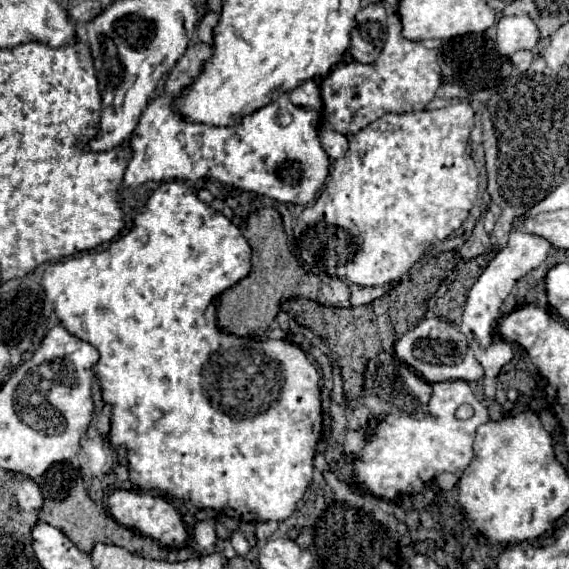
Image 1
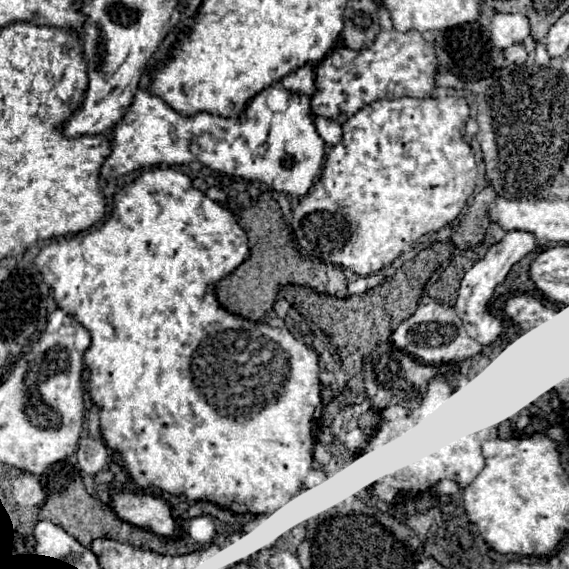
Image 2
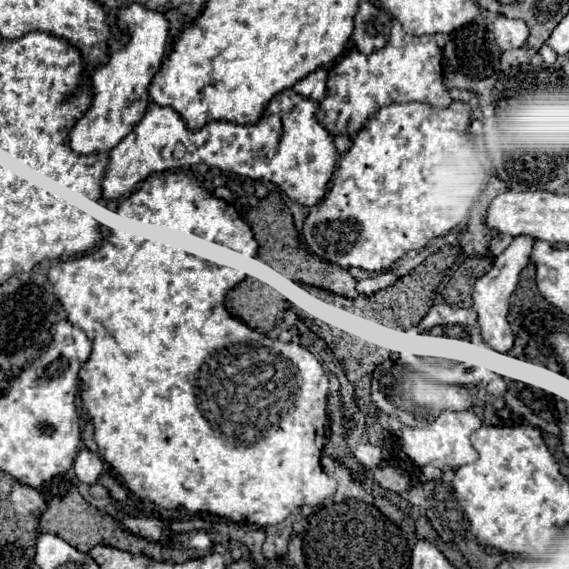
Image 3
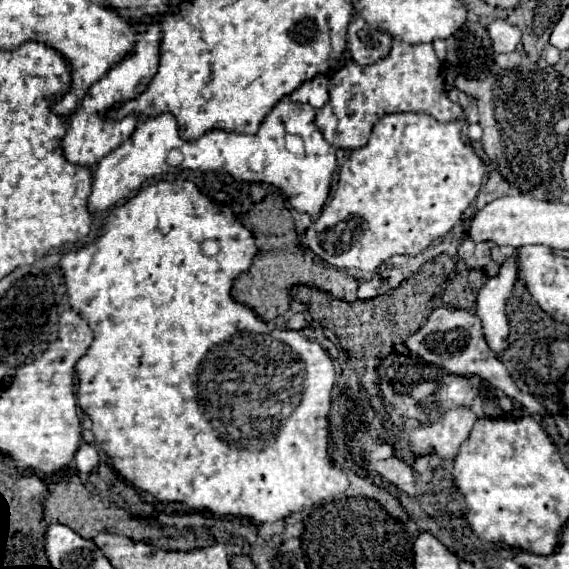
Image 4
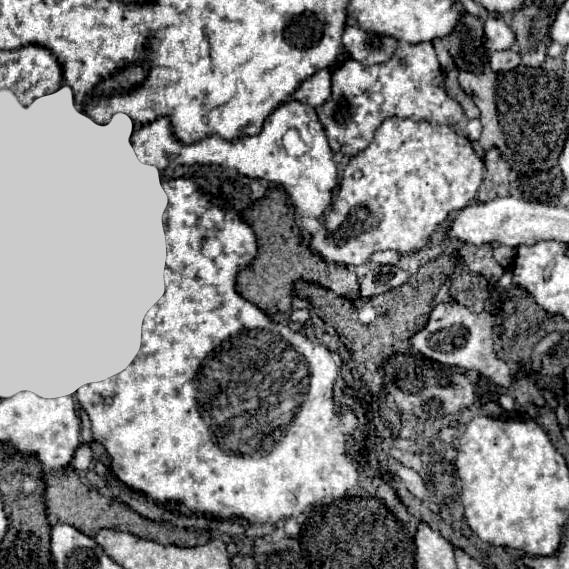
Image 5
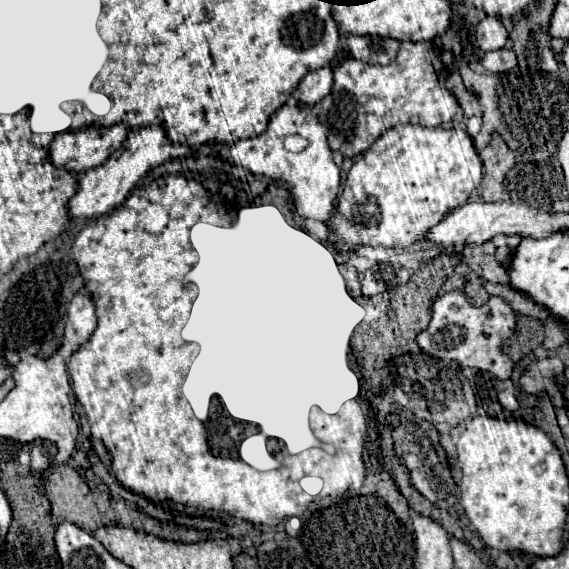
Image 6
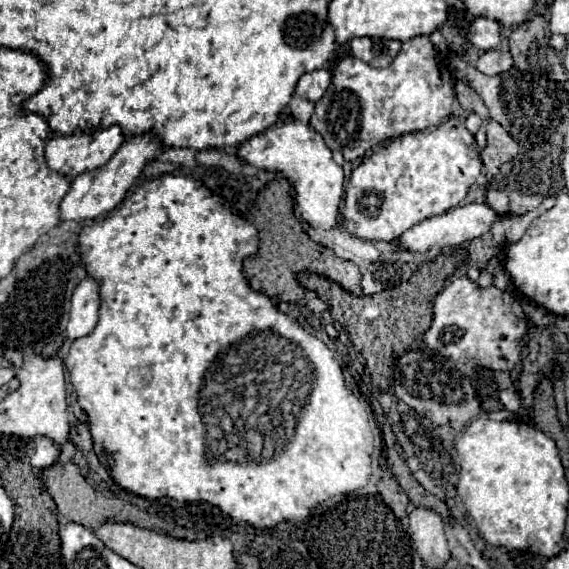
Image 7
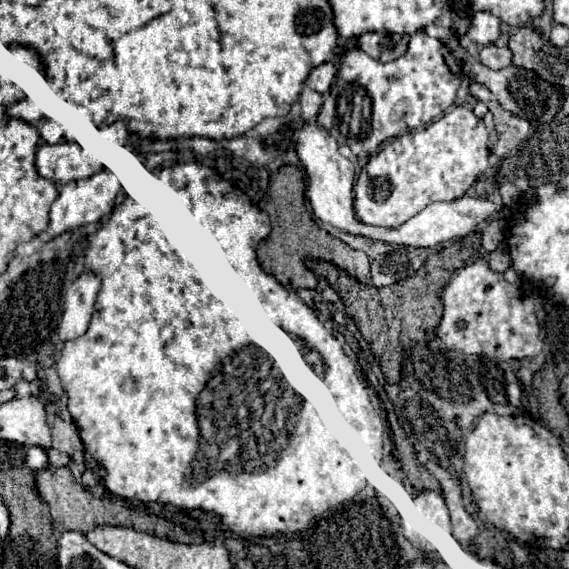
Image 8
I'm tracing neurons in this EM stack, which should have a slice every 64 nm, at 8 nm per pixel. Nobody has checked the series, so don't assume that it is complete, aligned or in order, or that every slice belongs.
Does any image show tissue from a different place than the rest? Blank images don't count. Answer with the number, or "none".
none

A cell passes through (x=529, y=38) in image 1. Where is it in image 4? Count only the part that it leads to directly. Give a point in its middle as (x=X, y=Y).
(x=506, y=38)

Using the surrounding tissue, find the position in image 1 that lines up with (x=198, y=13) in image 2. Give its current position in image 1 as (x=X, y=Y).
(x=206, y=29)

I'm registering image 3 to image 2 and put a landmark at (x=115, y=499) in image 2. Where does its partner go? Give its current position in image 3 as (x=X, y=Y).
(x=114, y=511)

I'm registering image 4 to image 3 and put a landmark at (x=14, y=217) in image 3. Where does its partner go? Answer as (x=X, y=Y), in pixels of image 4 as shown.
(x=15, y=213)

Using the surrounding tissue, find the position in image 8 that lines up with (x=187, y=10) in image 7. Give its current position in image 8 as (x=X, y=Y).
(x=196, y=1)

